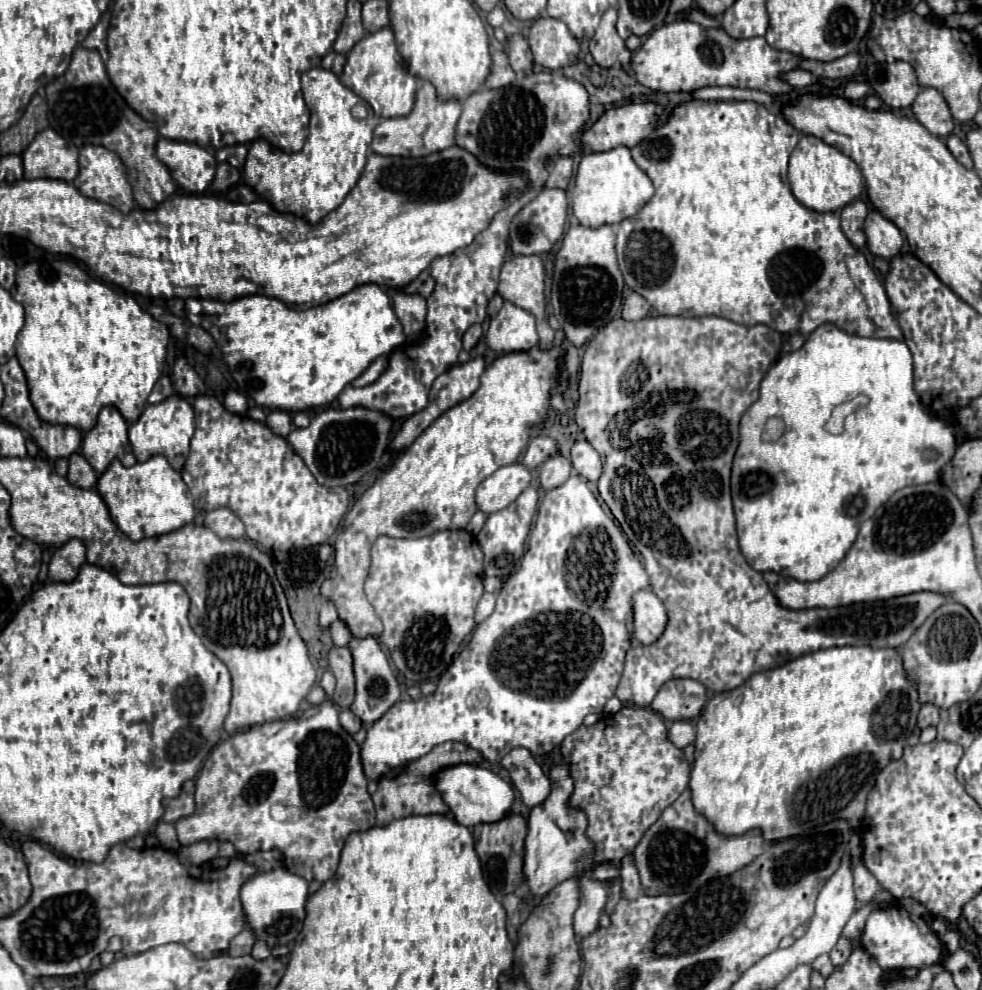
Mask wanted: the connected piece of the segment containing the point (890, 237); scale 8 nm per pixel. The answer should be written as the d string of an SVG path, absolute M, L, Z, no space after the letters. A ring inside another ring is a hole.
M870 210L864 222L864 232L868 238L868 248L874 256L882 256L886 260L894 258L904 244L904 236L900 228L884 218L878 210Z

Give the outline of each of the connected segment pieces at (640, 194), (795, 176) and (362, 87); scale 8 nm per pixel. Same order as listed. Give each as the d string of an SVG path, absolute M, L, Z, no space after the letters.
M616 146L606 152L586 152L576 170L576 182L572 190L572 212L582 226L598 228L602 224L618 224L622 222L622 218L632 218L652 198L652 194L654 194L654 186L646 176L646 172L640 170L632 160L630 148Z
M804 136L792 150L788 164L788 180L796 200L816 212L842 210L862 192L862 172L858 164L846 154L842 154L838 148L826 144L816 136Z
M390 26L374 34L368 34L348 52L348 60L340 74L340 82L348 86L352 92L356 92L362 100L366 100L371 109L384 118L406 116L414 106L416 78L410 76L402 56L396 50L394 32Z

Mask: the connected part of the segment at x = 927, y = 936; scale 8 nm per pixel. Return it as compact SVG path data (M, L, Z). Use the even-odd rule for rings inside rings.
M894 906L874 910L868 916L860 942L864 950L872 954L884 970L906 970L906 968L920 970L938 964L944 958L944 948L938 936L930 932L930 928L922 920L912 920L906 910L898 910Z

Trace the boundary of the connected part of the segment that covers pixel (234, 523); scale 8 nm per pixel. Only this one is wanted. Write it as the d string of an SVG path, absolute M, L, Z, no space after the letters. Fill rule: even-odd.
M216 508L208 512L204 524L220 538L244 538L244 524L230 508Z

